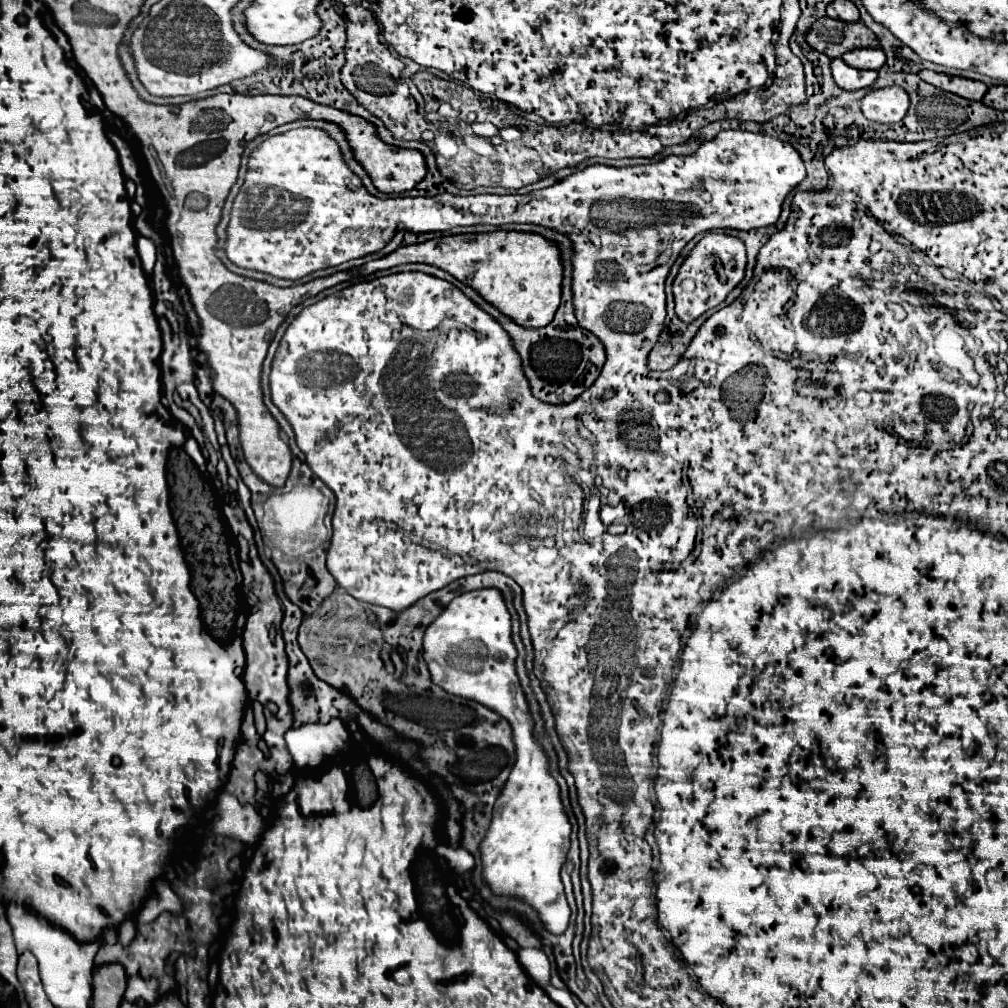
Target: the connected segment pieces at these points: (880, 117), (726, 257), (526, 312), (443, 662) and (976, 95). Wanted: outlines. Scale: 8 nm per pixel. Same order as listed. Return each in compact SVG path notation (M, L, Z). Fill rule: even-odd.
M886 86L878 90L870 90L862 100L862 114L872 122L900 122L908 110L908 94L900 86Z
M708 232L688 254L684 264L678 270L678 276L674 280L674 300L676 300L676 316L684 322L694 322L700 314L704 314L710 308L716 308L726 300L726 296L738 286L738 282L744 278L744 268L746 268L746 250L744 242L740 238L728 236L728 234L714 234ZM716 258L722 264L724 270L724 280L716 274L714 262ZM692 278L694 280L694 290L686 292L682 288L682 282Z
M488 232L470 236L442 236L432 238L424 244L400 246L396 252L372 260L362 266L364 275L371 275L378 270L388 270L400 264L420 262L438 266L444 272L452 274L456 280L466 282L472 278L472 288L504 316L512 318L524 328L544 328L554 318L554 312L560 306L562 294L562 262L560 250L554 242L542 238L540 234L526 232Z
M482 588L472 590L462 596L456 596L444 612L426 628L424 632L424 660L428 664L430 676L436 686L446 690L452 696L460 696L466 700L478 700L486 708L494 710L498 716L508 720L514 728L514 746L516 746L516 762L514 768L494 802L492 822L486 830L486 836L480 842L482 854L482 878L490 886L496 896L512 896L520 898L528 906L532 906L538 914L538 920L550 934L562 934L568 926L570 908L564 896L564 886L560 880L560 868L566 860L570 848L570 822L564 814L560 802L560 788L556 780L548 772L548 758L544 750L536 744L532 734L532 718L528 712L526 696L518 684L518 676L514 670L516 648L510 638L510 614L502 600L500 590L496 588Z
M922 70L918 76L924 82L930 82L932 86L936 86L944 92L952 92L956 96L962 96L966 100L982 100L982 96L988 90L988 86L982 84L982 82L958 78L958 76L948 76L948 74L938 74L938 72L932 72L932 70Z

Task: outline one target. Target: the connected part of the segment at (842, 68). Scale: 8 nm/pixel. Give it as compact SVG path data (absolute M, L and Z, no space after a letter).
M834 58L830 62L830 70L832 70L832 78L834 82L842 88L842 90L860 90L860 88L868 88L874 84L874 80L878 78L876 70L854 70L850 68L842 58Z

